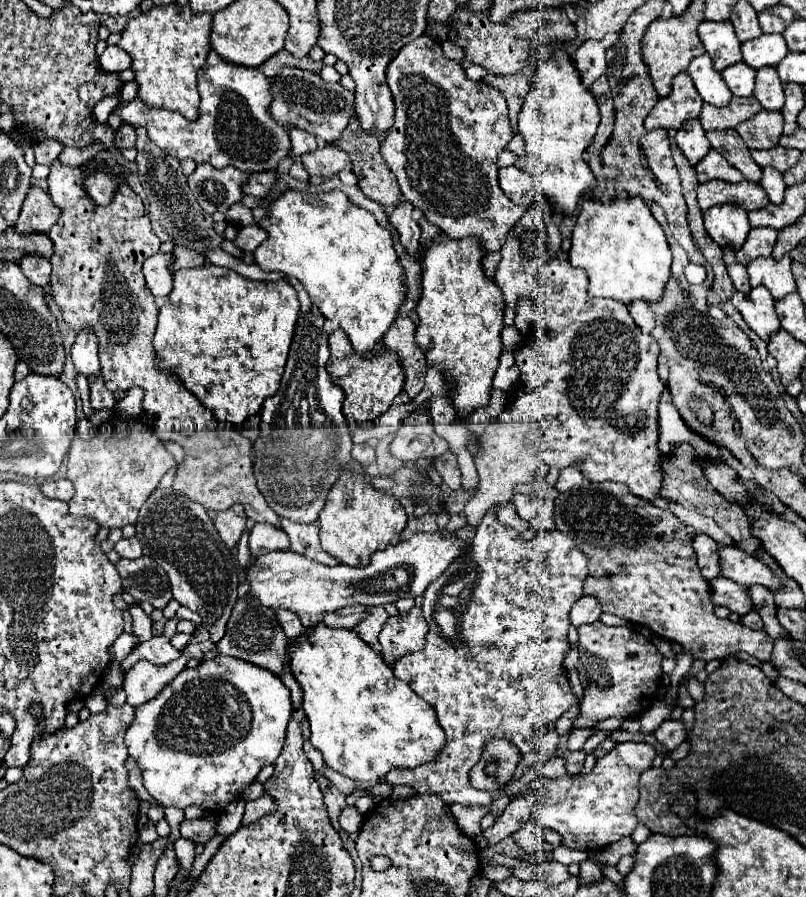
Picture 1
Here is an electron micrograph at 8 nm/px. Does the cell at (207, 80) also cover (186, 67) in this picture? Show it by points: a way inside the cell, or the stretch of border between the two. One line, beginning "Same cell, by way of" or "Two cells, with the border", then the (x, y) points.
Two cells, with the border (136, 98), (142, 100), (148, 108), (171, 110), (179, 112), (188, 120), (198, 120), (201, 100), (197, 89), (197, 75), (211, 51)

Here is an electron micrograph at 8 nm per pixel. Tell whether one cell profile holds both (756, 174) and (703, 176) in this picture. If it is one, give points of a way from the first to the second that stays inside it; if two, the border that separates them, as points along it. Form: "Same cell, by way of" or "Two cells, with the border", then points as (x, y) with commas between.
Two cells, with the border (711, 148), (717, 150), (732, 166), (734, 166), (734, 168), (740, 170), (740, 172), (742, 172), (742, 174), (744, 175), (745, 179)

